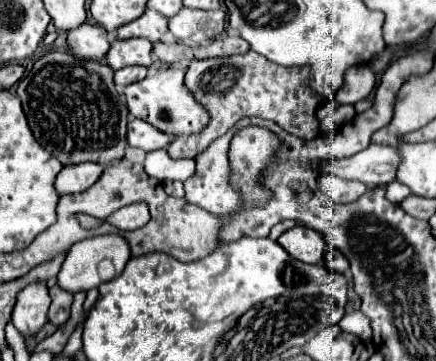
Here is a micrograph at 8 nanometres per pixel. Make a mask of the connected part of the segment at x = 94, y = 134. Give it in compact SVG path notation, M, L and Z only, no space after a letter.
M45 53L19 81L17 95L35 139L63 165L79 165L87 161L105 165L123 159L129 111L125 99L115 89L113 71L105 63L75 59L69 53Z

